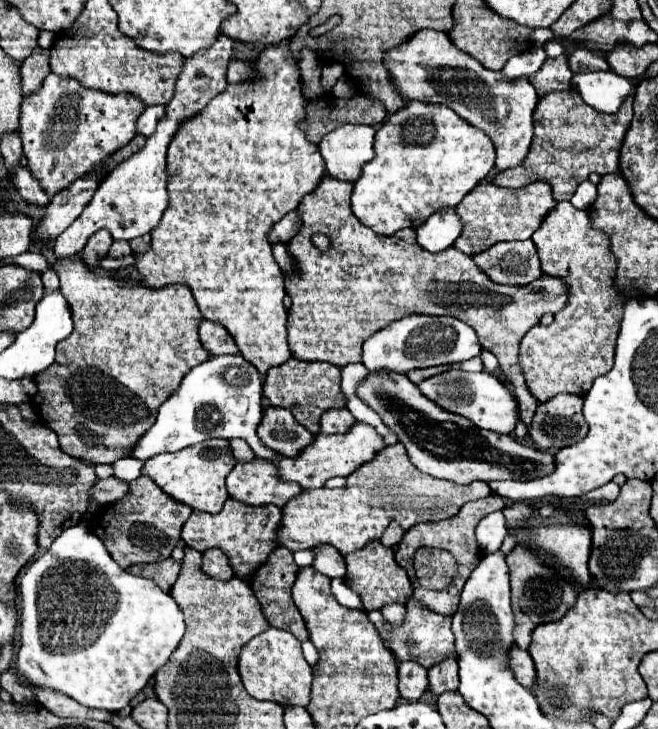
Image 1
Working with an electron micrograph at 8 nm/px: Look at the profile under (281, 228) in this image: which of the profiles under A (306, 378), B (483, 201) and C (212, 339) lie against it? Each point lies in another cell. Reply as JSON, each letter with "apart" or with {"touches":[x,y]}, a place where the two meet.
{"A":"apart","B":"apart","C":"apart"}

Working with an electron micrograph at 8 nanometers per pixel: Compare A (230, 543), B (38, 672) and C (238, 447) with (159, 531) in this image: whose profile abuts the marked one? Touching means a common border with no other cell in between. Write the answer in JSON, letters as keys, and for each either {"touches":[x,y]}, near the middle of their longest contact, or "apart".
{"A":{"touches":[182,527]},"B":{"touches":[105,548]},"C":"apart"}

